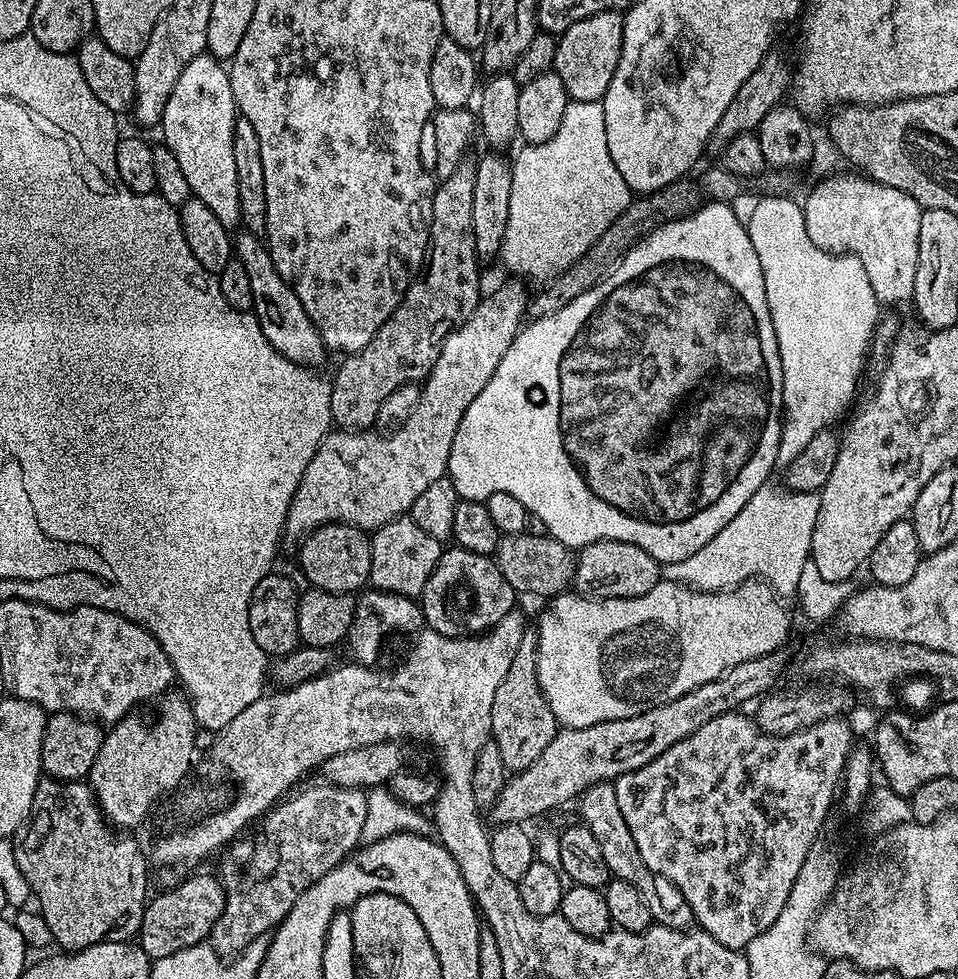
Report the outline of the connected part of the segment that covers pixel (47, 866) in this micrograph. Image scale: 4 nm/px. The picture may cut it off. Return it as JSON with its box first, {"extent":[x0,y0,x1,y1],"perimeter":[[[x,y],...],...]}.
{"extent":[11,778,149,953],"perimeter":[[[42,778],[34,790],[34,802],[24,827],[11,837],[18,870],[30,886],[38,911],[53,932],[53,941],[65,953],[82,951],[108,940],[131,941],[142,926],[148,892],[149,857],[140,849],[133,833],[113,830],[92,793],[92,785],[78,780]]]}

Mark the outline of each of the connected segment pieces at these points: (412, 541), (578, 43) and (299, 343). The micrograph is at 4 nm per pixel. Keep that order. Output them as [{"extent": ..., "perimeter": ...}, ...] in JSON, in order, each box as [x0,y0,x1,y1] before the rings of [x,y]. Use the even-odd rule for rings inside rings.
[{"extent":[368,514,442,598],"perimeter":[[[408,514],[375,529],[370,539],[372,549],[368,579],[371,587],[377,592],[389,592],[399,596],[418,598],[422,595],[430,574],[434,574],[434,566],[438,566],[442,542],[426,534],[426,530],[422,530],[422,526],[418,526],[418,522],[414,522]]]},{"extent":[552,11,624,101],"perimeter":[[[619,11],[599,12],[590,18],[582,18],[582,22],[574,22],[574,26],[570,26],[564,32],[559,33],[552,71],[558,74],[558,78],[562,78],[569,101],[603,101],[606,90],[610,86],[610,78],[614,78],[614,70],[618,70],[618,58],[622,58],[623,33],[624,18]]]},{"extent":[234,231,326,369],"perimeter":[[[241,231],[234,240],[234,256],[246,266],[246,274],[250,277],[250,294],[254,294],[252,312],[262,326],[262,334],[266,334],[266,342],[278,350],[288,360],[301,364],[303,368],[319,369],[324,360],[326,349],[314,322],[310,322],[310,314],[302,310],[302,302],[298,302],[298,294],[278,274],[274,262],[268,253],[267,243],[259,235]]]}]

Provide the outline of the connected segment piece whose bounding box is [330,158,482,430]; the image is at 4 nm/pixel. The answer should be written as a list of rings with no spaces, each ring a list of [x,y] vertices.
[[[466,158],[450,174],[450,178],[439,181],[436,193],[432,195],[432,225],[428,228],[428,251],[426,263],[423,265],[422,274],[417,275],[411,286],[405,290],[402,302],[382,322],[378,334],[362,346],[362,350],[355,354],[343,357],[336,377],[331,377],[332,393],[330,394],[330,410],[333,421],[344,430],[368,430],[373,427],[380,407],[399,390],[403,384],[412,384],[423,381],[428,372],[438,362],[438,354],[446,342],[446,338],[456,328],[461,328],[474,314],[480,305],[482,291],[480,292],[480,268],[482,262],[476,257],[474,246],[473,226],[473,199],[474,199],[474,174],[476,173],[476,160]]]

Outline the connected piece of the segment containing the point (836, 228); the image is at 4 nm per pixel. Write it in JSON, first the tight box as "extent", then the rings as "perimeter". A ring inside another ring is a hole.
{"extent":[802,174,921,306],"perimeter":[[[863,174],[855,175],[856,176],[828,176],[821,184],[809,190],[808,197],[802,200],[804,221],[806,222],[806,234],[810,234],[810,242],[814,242],[814,246],[818,246],[824,252],[856,256],[858,262],[862,262],[862,266],[866,270],[866,278],[870,278],[870,286],[874,286],[874,294],[881,305],[888,306],[888,304],[904,303],[907,305],[914,294],[914,273],[918,270],[918,226],[920,225],[921,206],[918,202],[914,202],[914,198],[910,198],[910,194],[906,194],[902,190],[894,190],[894,186],[880,184],[877,180],[870,180]]]}

